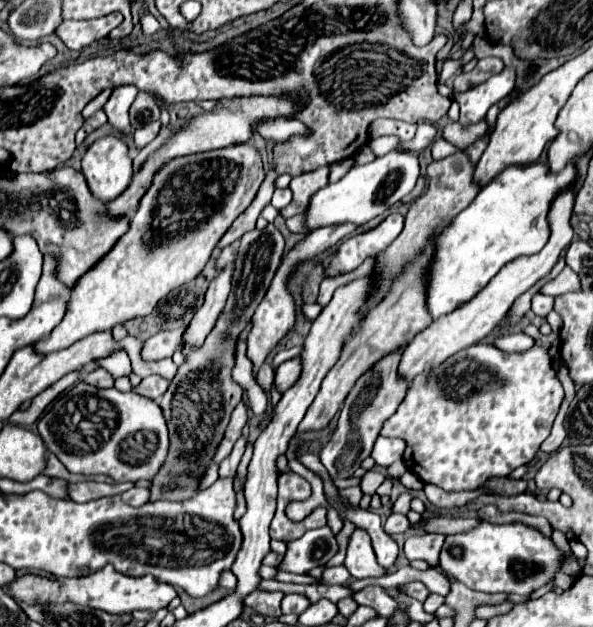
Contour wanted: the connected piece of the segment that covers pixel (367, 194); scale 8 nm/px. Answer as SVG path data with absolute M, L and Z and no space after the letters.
M391 152L381 158L375 158L369 164L353 166L339 182L327 184L317 194L311 196L309 206L305 210L303 228L315 230L321 226L337 226L351 222L355 226L363 226L375 216L389 210L395 202L407 196L419 178L419 160L407 152Z

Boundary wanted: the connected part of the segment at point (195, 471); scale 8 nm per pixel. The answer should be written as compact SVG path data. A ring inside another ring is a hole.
M269 224L263 230L255 228L243 234L235 258L231 294L227 298L225 310L221 312L215 328L211 330L211 334L199 350L183 350L187 352L187 362L179 368L169 390L159 400L159 406L167 418L171 442L165 464L157 474L159 478L167 476L169 480L193 480L199 484L205 470L213 462L215 446L219 446L219 442L223 440L227 422L231 418L231 410L235 410L243 396L241 386L231 380L235 340L239 338L241 330L251 320L255 308L265 296L271 278L281 262L283 246L283 236L273 224Z

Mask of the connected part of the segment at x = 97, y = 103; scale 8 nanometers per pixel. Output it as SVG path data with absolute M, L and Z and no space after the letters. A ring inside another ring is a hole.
M103 90L97 98L93 98L85 108L83 108L82 116L83 118L91 118L97 110L101 110L103 106L105 106L105 102L109 100L109 96L111 96L111 90Z

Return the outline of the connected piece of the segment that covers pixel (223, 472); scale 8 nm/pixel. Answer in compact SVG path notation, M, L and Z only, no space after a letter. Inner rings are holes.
M241 436L239 442L235 444L233 452L219 464L219 476L221 476L221 478L233 478L233 476L235 476L235 470L237 470L239 462L241 462L243 452L245 452L245 444L247 444L247 438Z

